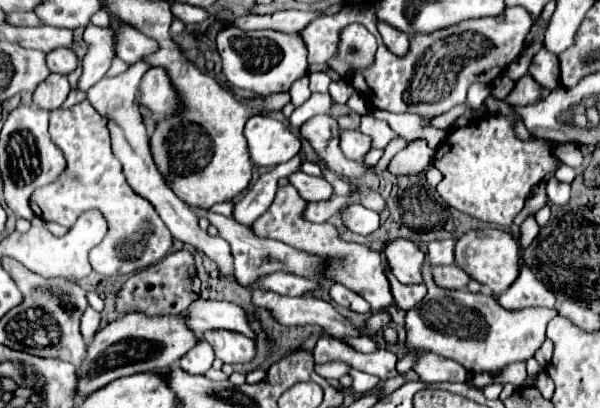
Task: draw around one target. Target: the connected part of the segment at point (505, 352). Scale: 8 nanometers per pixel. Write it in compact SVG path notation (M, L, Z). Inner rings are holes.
M428 257L422 263L422 279L428 287L426 297L406 311L406 347L410 353L398 360L396 369L400 375L412 370L418 361L418 353L430 351L440 357L452 359L464 365L470 373L476 371L498 371L500 367L526 361L542 347L546 335L546 325L558 315L556 309L548 307L526 307L518 311L504 309L494 297L484 293L442 289L432 277L432 267ZM478 337L478 339L476 339Z

